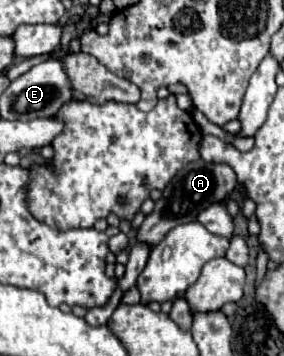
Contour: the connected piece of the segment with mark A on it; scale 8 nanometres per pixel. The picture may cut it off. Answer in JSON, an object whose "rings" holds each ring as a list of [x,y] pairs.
{"rings":[[[199,159],[185,165],[185,169],[181,169],[181,173],[177,173],[177,177],[173,177],[173,181],[163,189],[163,197],[155,203],[153,213],[145,217],[141,229],[137,231],[137,239],[157,245],[173,227],[195,221],[195,217],[203,209],[207,209],[207,205],[225,201],[235,191],[235,187],[237,175],[227,163],[205,163],[203,159]]]}

